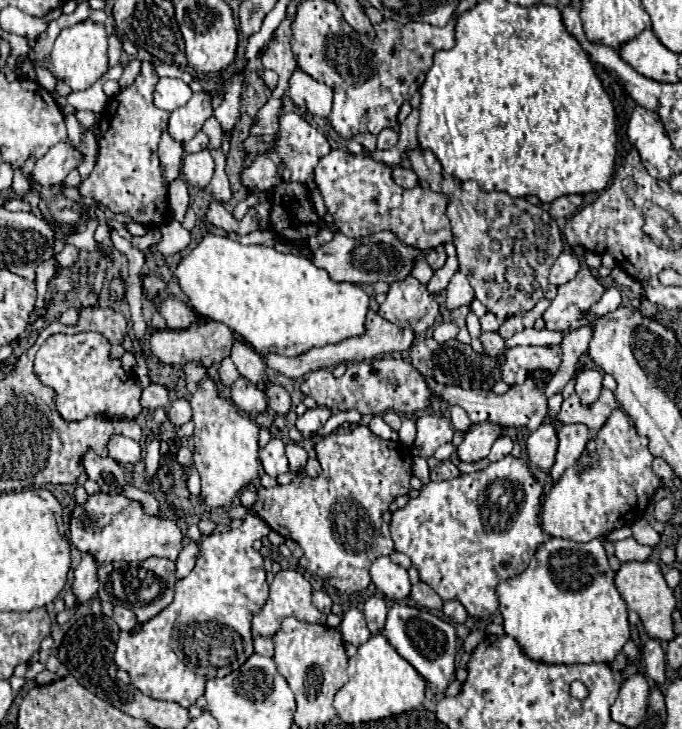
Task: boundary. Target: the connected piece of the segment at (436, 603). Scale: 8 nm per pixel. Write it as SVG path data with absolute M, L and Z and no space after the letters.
M418 582L412 586L412 594L410 594L418 606L428 608L428 610L440 610L442 608L442 598L424 582Z

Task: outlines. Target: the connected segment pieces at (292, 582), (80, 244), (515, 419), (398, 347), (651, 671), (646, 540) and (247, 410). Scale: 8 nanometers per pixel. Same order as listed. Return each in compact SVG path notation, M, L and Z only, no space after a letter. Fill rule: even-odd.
M282 570L282 572L278 572L274 576L274 580L270 584L268 602L252 618L252 632L254 634L260 634L260 636L266 636L266 638L272 638L280 630L282 620L288 618L288 616L294 616L294 618L298 618L302 622L326 624L326 616L312 606L312 588L310 588L310 582L300 572L296 572L296 570Z
M90 218L88 224L86 224L86 236L70 236L66 242L76 246L78 250L94 250L96 248L96 242L94 242L94 230L96 230L96 218Z
M530 374L526 378L526 382L510 386L510 390L502 396L496 396L494 392L482 390L482 388L464 390L460 386L446 386L446 384L436 382L430 376L422 376L422 378L424 378L424 382L428 382L428 388L432 390L432 398L444 400L448 404L462 406L466 410L470 422L474 422L474 424L480 424L480 422L488 420L488 422L496 422L496 424L502 424L502 426L526 426L528 430L536 430L546 420L548 404L546 404L544 390L538 388L536 384L530 384Z
M368 312L366 316L366 330L364 334L356 336L356 338L346 338L344 342L338 344L328 344L328 346L320 346L320 348L312 348L308 350L308 354L300 354L296 358L284 358L280 354L262 354L264 362L268 362L268 368L276 370L278 374L284 374L288 378L300 378L308 372L320 370L320 368L330 368L336 366L340 362L360 362L360 360L370 360L376 358L380 354L394 354L394 352L406 352L414 342L414 334L406 328L400 328L396 324L390 324L388 320L384 320L380 314L376 312Z
M648 640L642 648L642 660L644 660L644 666L646 666L646 674L662 684L666 680L664 676L664 668L666 668L666 658L664 658L664 652L662 652L662 646L658 640Z
M640 518L632 524L632 536L636 542L644 544L644 546L658 546L660 544L660 534L650 526L650 522L646 522L646 518Z
M242 376L232 384L232 400L238 406L238 410L242 410L248 416L258 416L266 412L266 406L268 406L266 394Z

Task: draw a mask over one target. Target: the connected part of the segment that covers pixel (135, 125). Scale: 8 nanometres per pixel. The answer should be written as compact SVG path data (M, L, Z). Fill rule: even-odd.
M142 62L142 72L132 86L120 90L110 98L108 106L100 114L98 122L98 160L92 174L82 180L82 196L94 198L110 208L114 214L124 212L144 226L162 226L170 218L168 210L168 190L162 178L162 168L158 162L158 140L168 126L170 112L160 110L152 102L158 76L154 64Z

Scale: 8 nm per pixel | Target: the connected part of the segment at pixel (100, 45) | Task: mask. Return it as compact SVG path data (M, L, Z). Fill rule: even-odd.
M90 18L78 22L70 28L64 28L50 52L52 74L64 80L72 90L86 90L90 88L104 72L108 72L108 34L102 24L92 22Z

